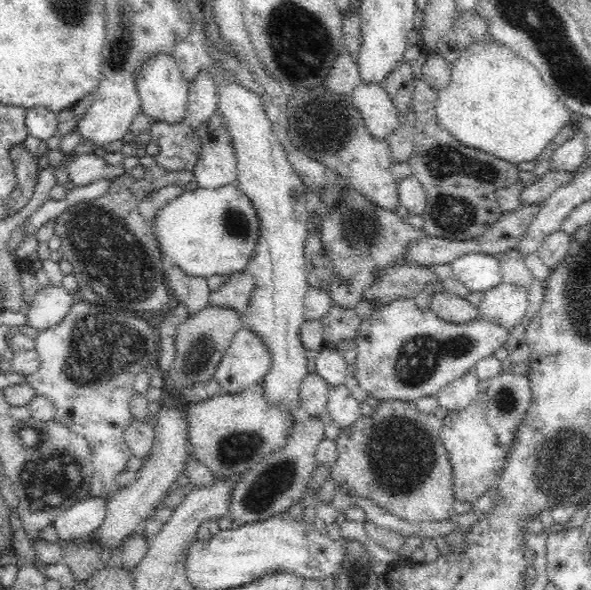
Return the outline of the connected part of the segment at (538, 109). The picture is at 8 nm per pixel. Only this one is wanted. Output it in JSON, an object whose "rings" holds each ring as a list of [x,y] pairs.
{"rings":[[[483,42],[472,43],[463,53],[462,56],[456,62],[452,63],[451,75],[449,85],[444,90],[438,90],[438,102],[436,105],[436,119],[439,126],[445,129],[456,141],[463,147],[469,147],[474,151],[480,153],[487,153],[492,157],[497,157],[499,161],[505,161],[509,165],[514,167],[519,166],[522,163],[538,162],[537,159],[545,149],[551,143],[554,143],[554,139],[566,126],[573,125],[575,120],[574,116],[568,110],[568,107],[553,93],[553,90],[547,85],[543,78],[539,75],[539,72],[535,69],[535,66],[529,62],[521,59],[513,49],[503,46],[499,42],[493,42],[492,44],[483,44]]]}

